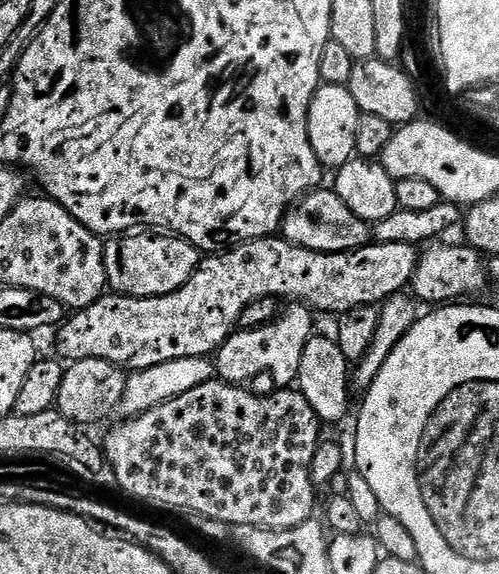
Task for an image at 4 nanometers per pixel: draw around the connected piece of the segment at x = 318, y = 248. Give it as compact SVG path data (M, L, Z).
M319 187L306 194L287 212L282 220L281 236L291 245L299 245L317 253L347 253L349 249L361 249L363 245L371 244L371 226L361 221L333 191Z

